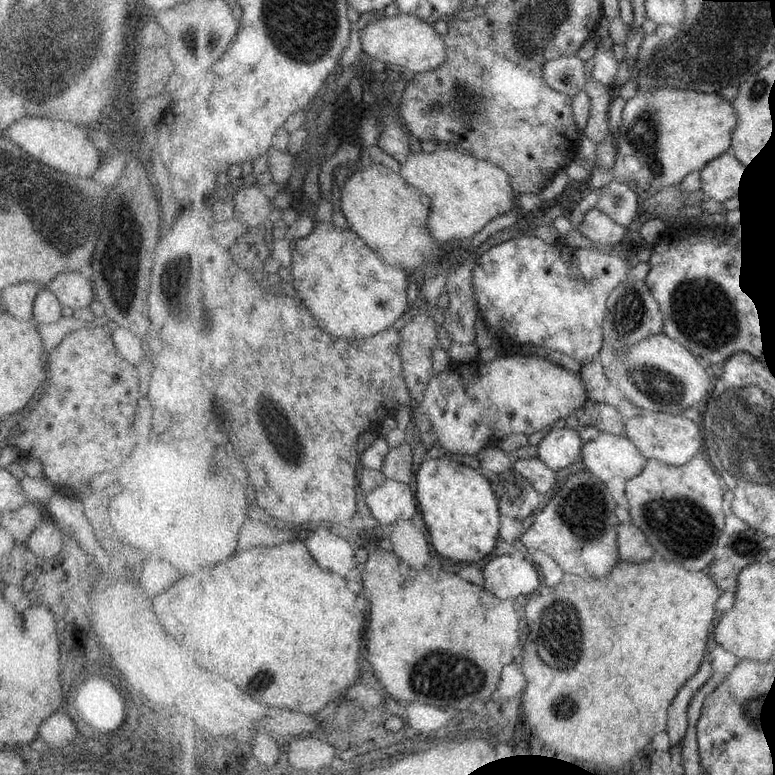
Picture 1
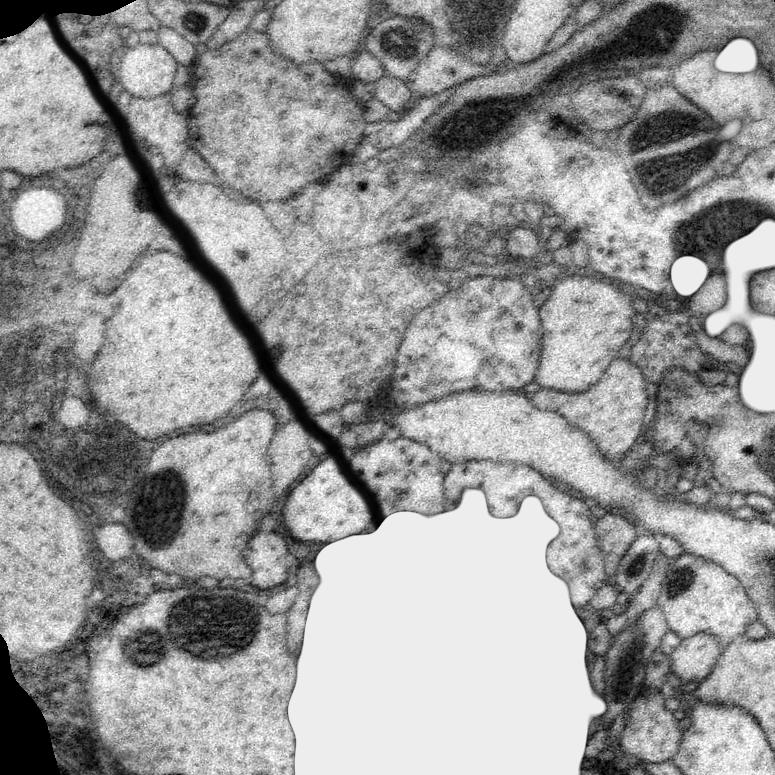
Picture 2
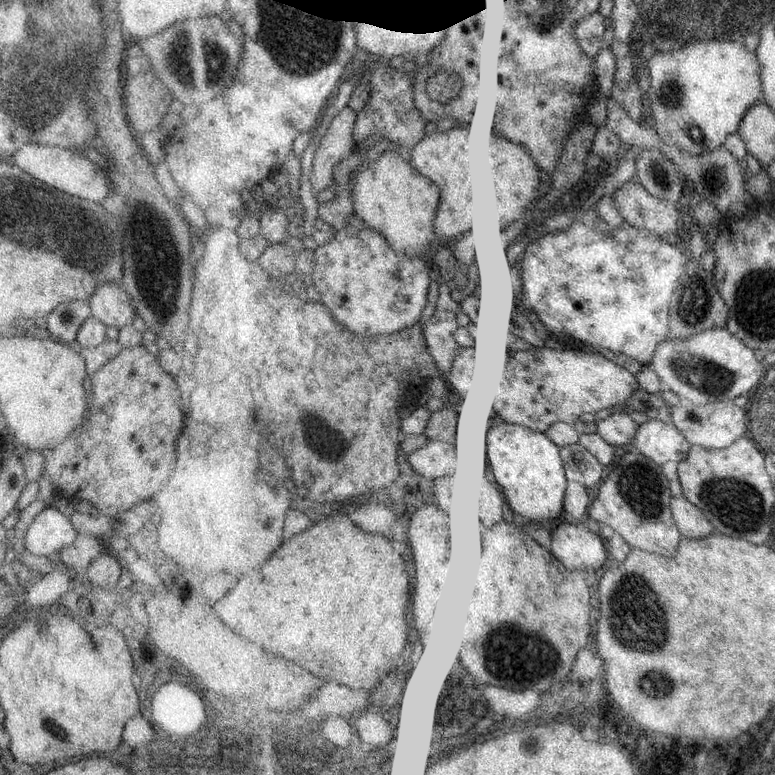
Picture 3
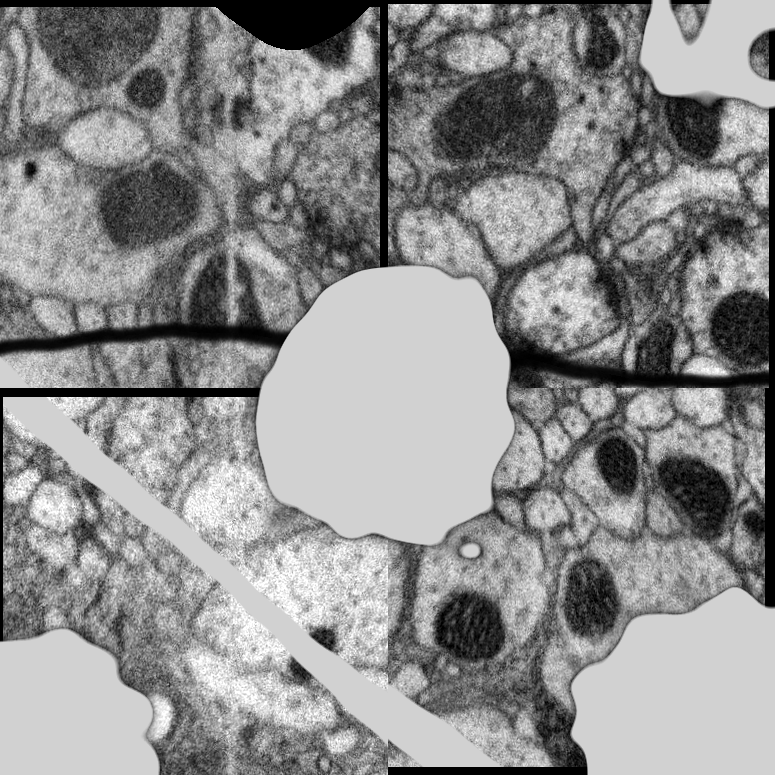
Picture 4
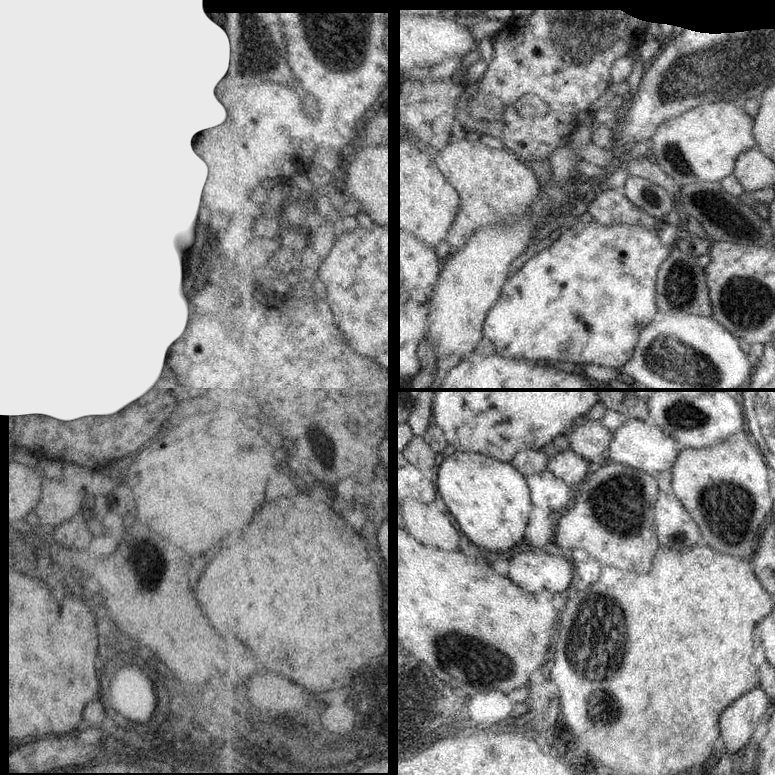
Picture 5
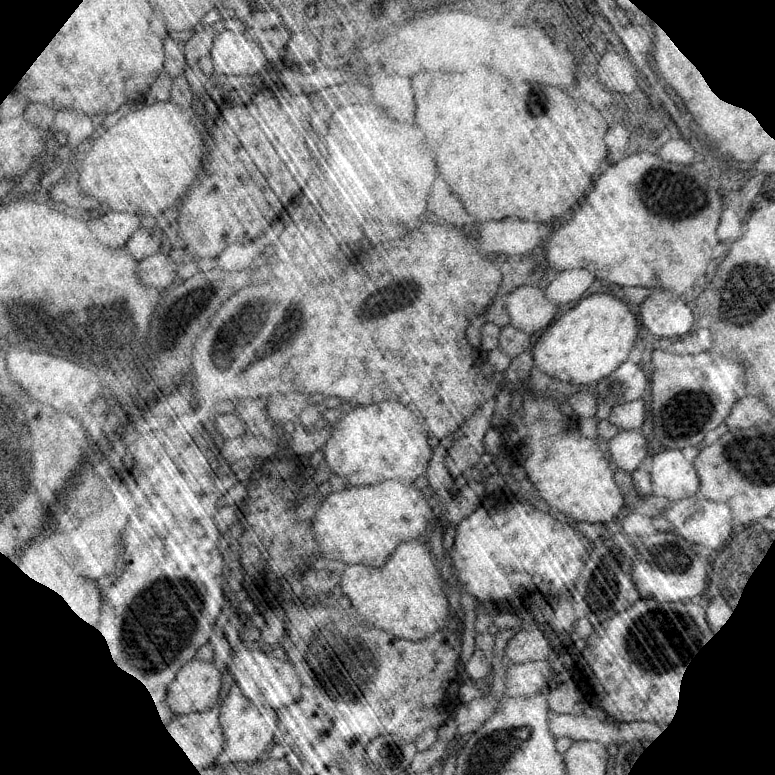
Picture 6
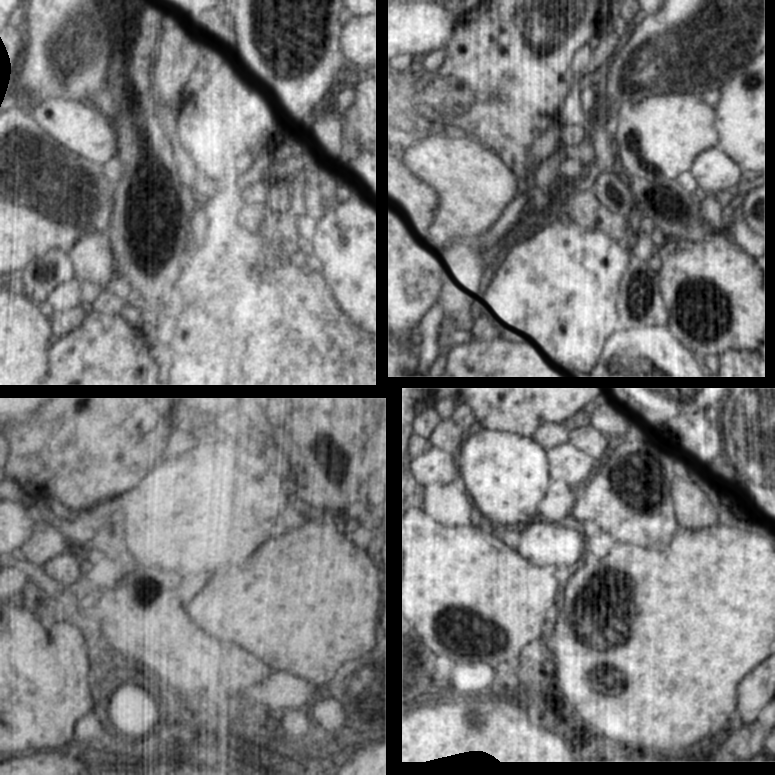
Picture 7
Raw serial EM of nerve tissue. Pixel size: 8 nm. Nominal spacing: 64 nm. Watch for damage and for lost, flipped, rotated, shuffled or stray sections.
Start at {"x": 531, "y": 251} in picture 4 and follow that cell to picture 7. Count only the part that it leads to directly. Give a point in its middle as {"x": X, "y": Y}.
{"x": 476, "y": 183}

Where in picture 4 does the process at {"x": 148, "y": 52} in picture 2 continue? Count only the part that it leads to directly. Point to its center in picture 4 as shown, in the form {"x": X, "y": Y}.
{"x": 54, "y": 506}

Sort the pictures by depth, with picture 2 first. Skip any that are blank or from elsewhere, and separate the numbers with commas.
2, 5, 7, 3, 1, 6, 4

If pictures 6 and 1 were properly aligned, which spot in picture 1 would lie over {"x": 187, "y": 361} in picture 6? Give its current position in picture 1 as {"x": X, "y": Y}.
{"x": 155, "y": 240}

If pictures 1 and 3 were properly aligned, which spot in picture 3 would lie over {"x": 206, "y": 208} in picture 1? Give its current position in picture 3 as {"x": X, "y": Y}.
{"x": 235, "y": 223}

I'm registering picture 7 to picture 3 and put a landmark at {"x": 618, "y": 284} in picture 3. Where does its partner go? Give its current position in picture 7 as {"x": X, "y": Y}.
{"x": 577, "y": 284}

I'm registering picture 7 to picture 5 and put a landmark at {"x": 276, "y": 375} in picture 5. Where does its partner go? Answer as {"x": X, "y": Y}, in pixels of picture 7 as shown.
{"x": 266, "y": 362}

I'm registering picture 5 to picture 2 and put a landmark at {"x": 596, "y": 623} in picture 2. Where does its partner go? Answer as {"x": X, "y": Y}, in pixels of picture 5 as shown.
{"x": 687, "y": 239}

